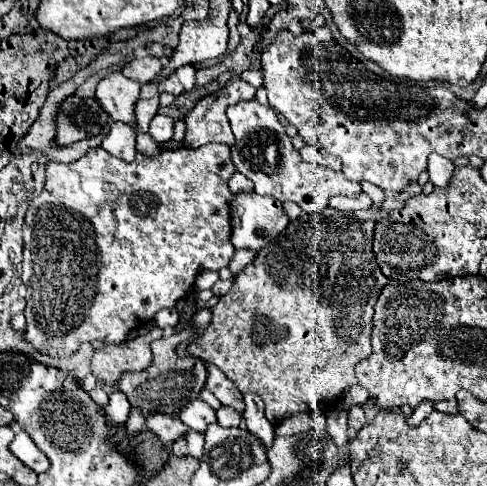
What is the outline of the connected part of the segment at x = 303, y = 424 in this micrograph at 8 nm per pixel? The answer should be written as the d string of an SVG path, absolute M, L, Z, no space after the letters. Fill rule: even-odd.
M294 414L276 426L276 436L300 434L300 432L306 432L312 428L324 432L326 430L326 416L324 414Z

